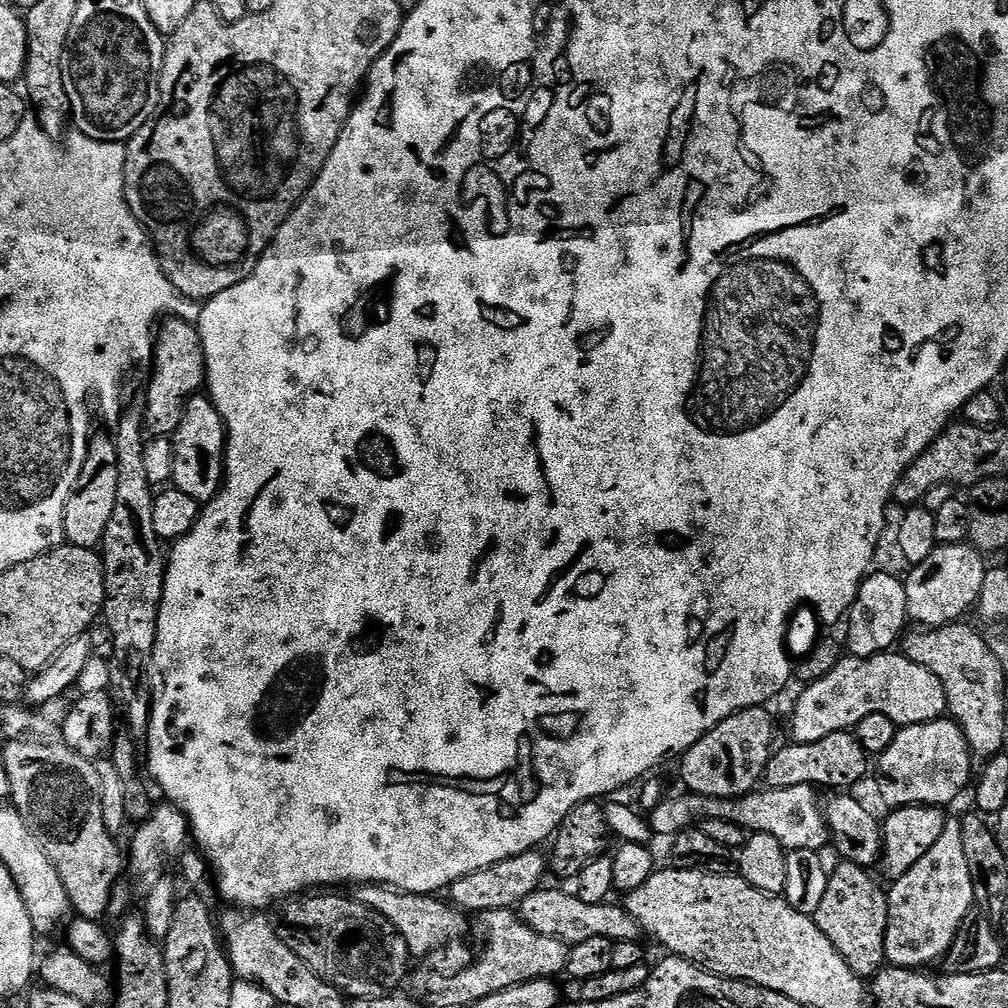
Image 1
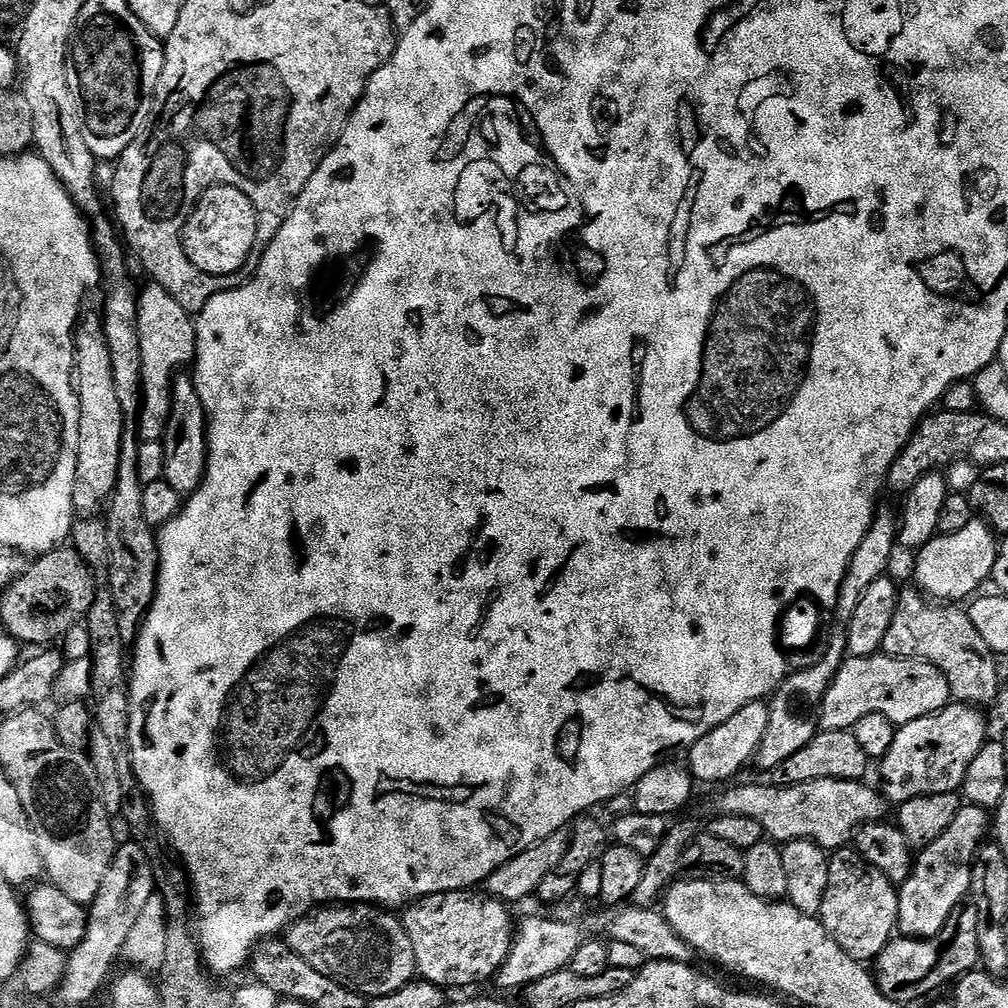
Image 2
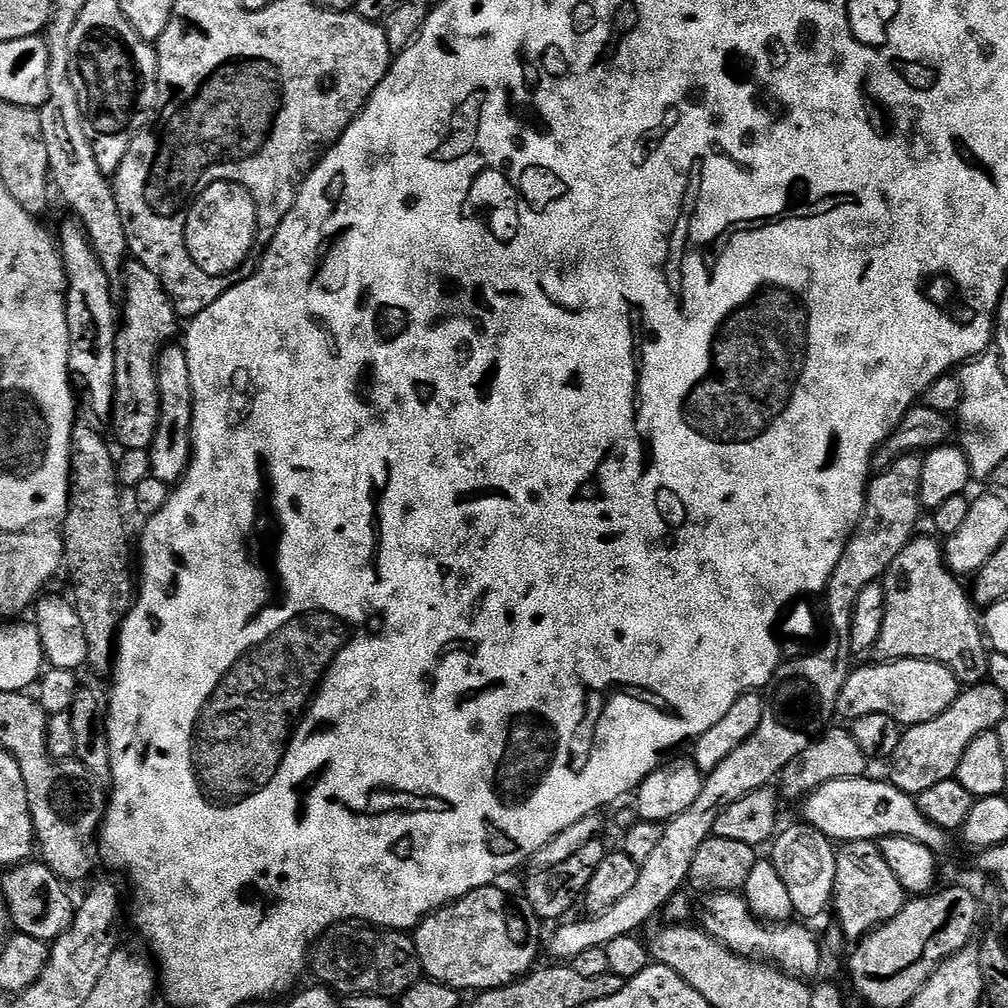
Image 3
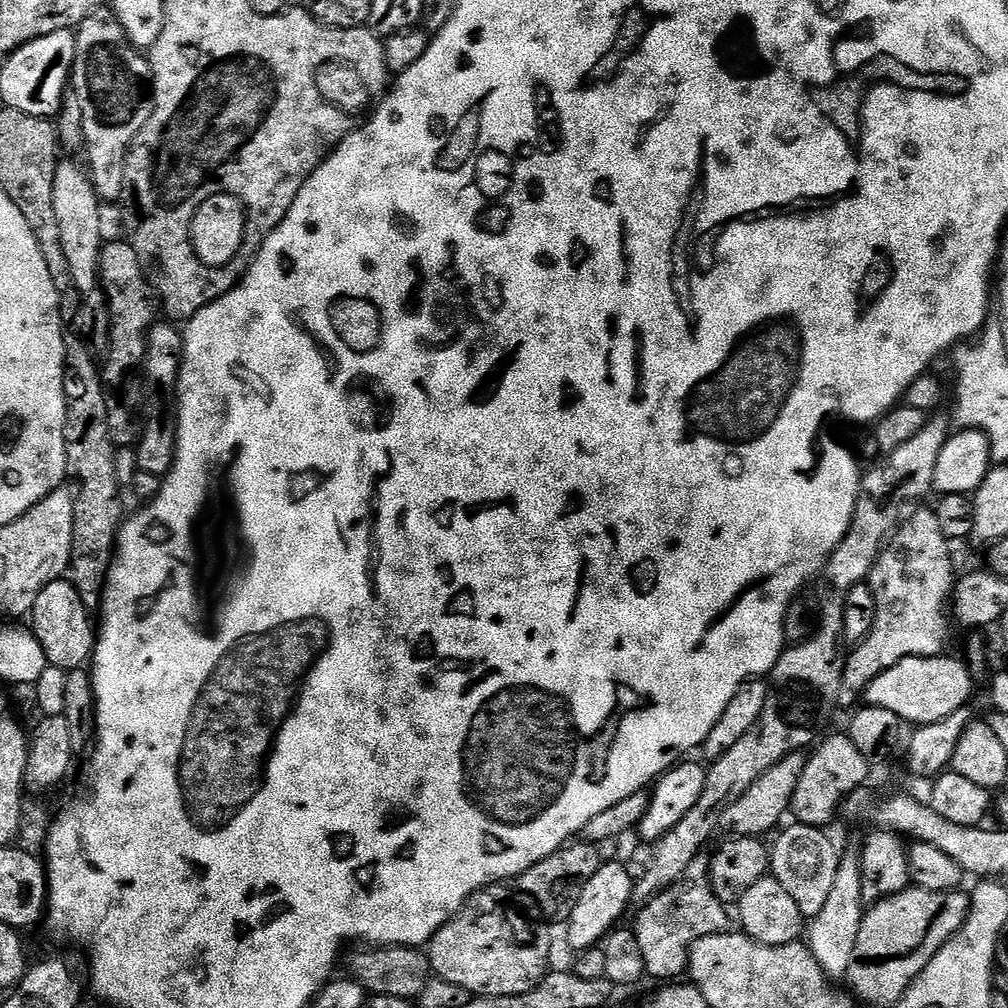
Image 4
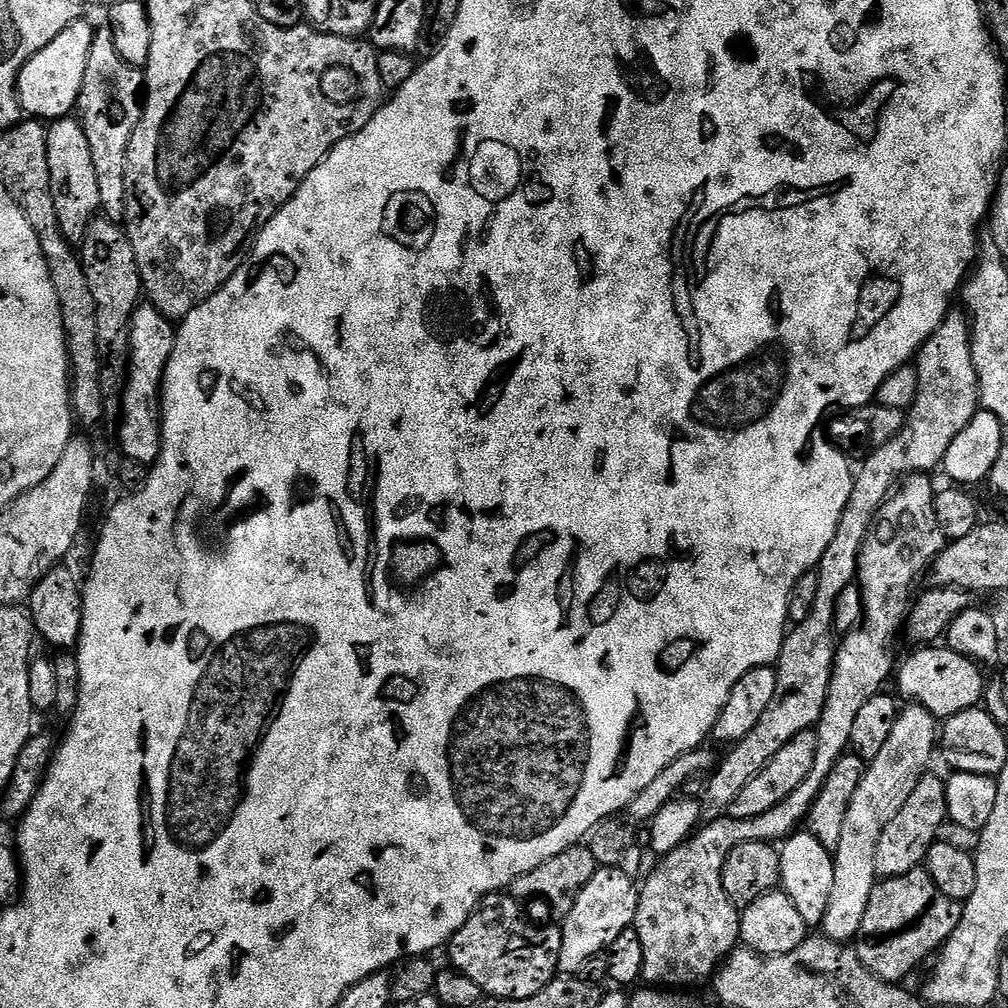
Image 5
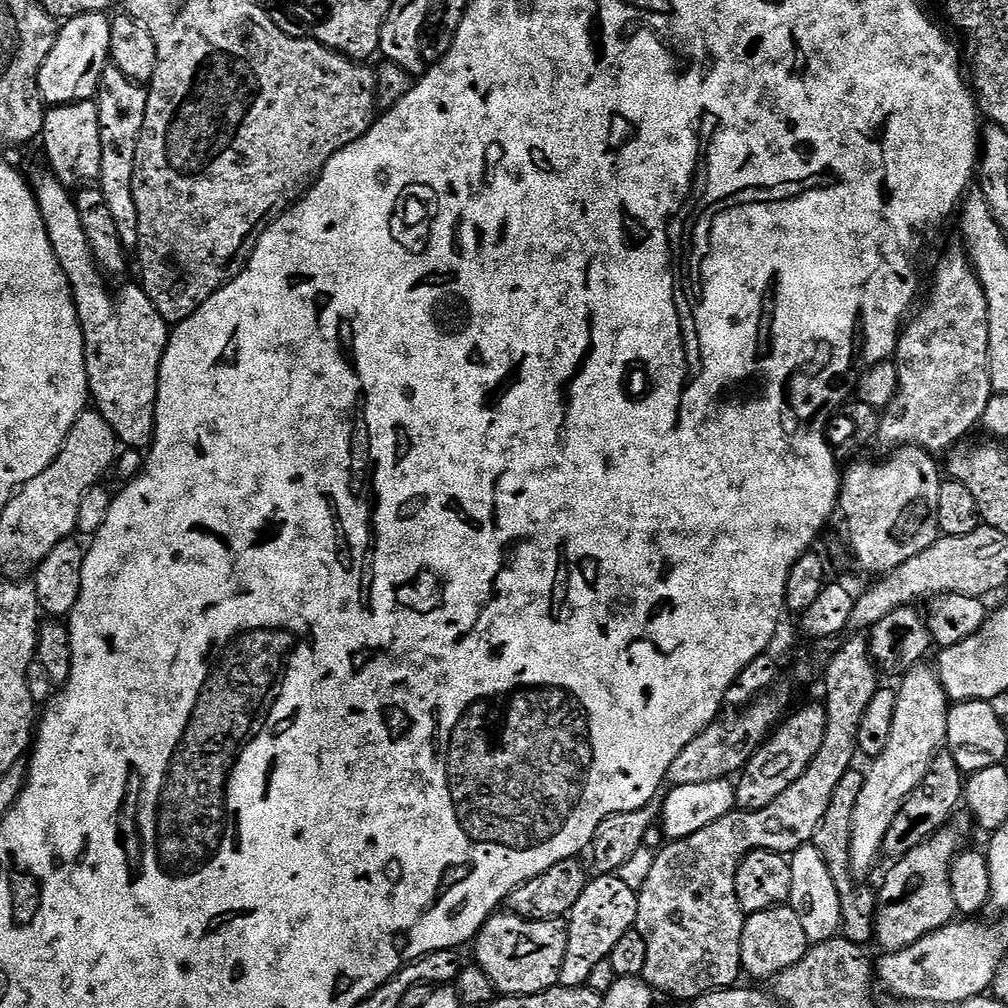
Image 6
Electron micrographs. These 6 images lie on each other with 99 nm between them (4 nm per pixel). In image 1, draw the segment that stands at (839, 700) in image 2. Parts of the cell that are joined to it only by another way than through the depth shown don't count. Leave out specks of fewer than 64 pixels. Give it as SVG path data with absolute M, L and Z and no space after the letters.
M896 650L879 656L842 658L823 678L805 688L792 708L791 739L797 744L818 742L826 734L855 729L866 714L886 714L896 725L907 726L941 719L948 706L940 679Z

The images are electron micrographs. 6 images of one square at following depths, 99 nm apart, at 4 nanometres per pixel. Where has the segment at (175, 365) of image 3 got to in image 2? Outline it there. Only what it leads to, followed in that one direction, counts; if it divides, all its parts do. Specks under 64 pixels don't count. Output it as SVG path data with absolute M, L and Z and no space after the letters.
M180 374L172 381L170 422L162 441L164 472L162 479L170 482L182 497L193 496L202 486L208 465L208 415L204 413L202 398L198 398L196 381L191 375Z

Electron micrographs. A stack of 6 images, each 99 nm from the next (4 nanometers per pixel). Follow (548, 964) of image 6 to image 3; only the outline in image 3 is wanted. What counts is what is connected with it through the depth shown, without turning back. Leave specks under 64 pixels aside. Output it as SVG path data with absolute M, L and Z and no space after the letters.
M489 886L425 916L414 929L423 975L464 994L488 992L527 976L537 967L536 955L542 952L542 924L520 904L500 886Z

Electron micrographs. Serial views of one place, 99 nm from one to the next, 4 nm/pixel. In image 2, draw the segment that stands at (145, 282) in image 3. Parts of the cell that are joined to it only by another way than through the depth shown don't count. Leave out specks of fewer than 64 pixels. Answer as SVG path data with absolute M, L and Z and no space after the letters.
M148 282L138 292L138 346L142 350L142 403L138 417L138 436L145 445L163 441L166 426L170 422L172 405L172 381L196 359L196 321L193 313L182 310L182 305L170 298L162 286Z

